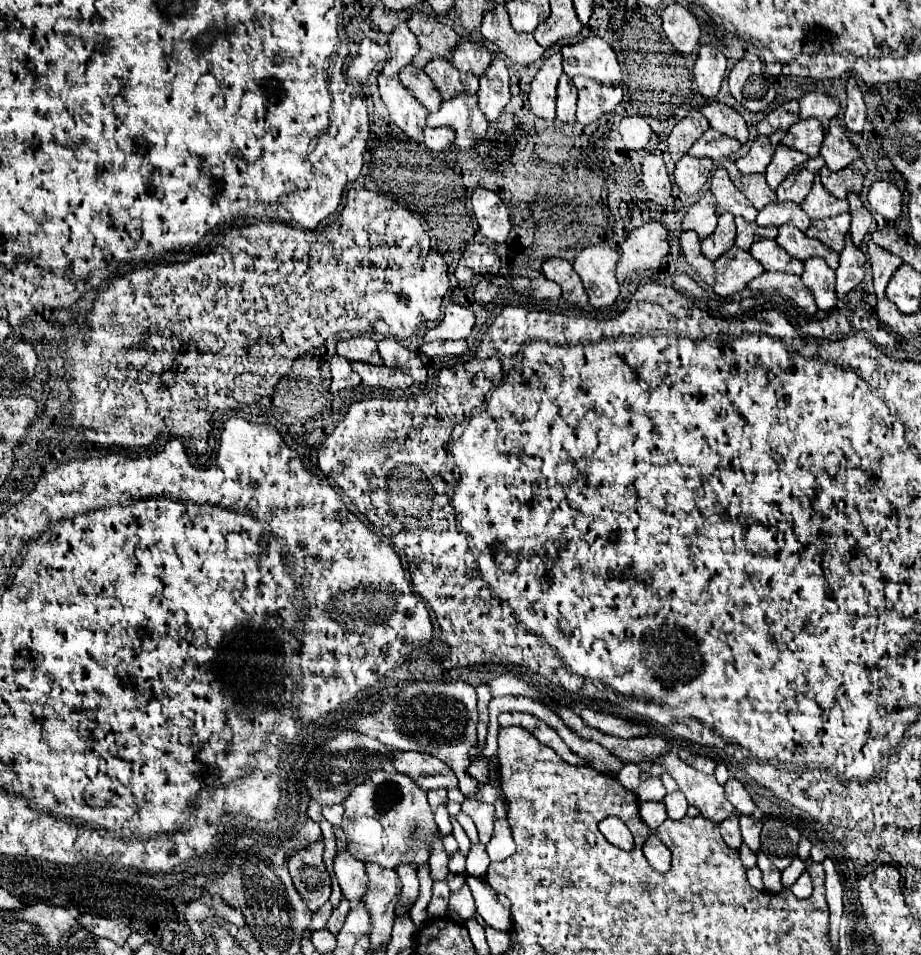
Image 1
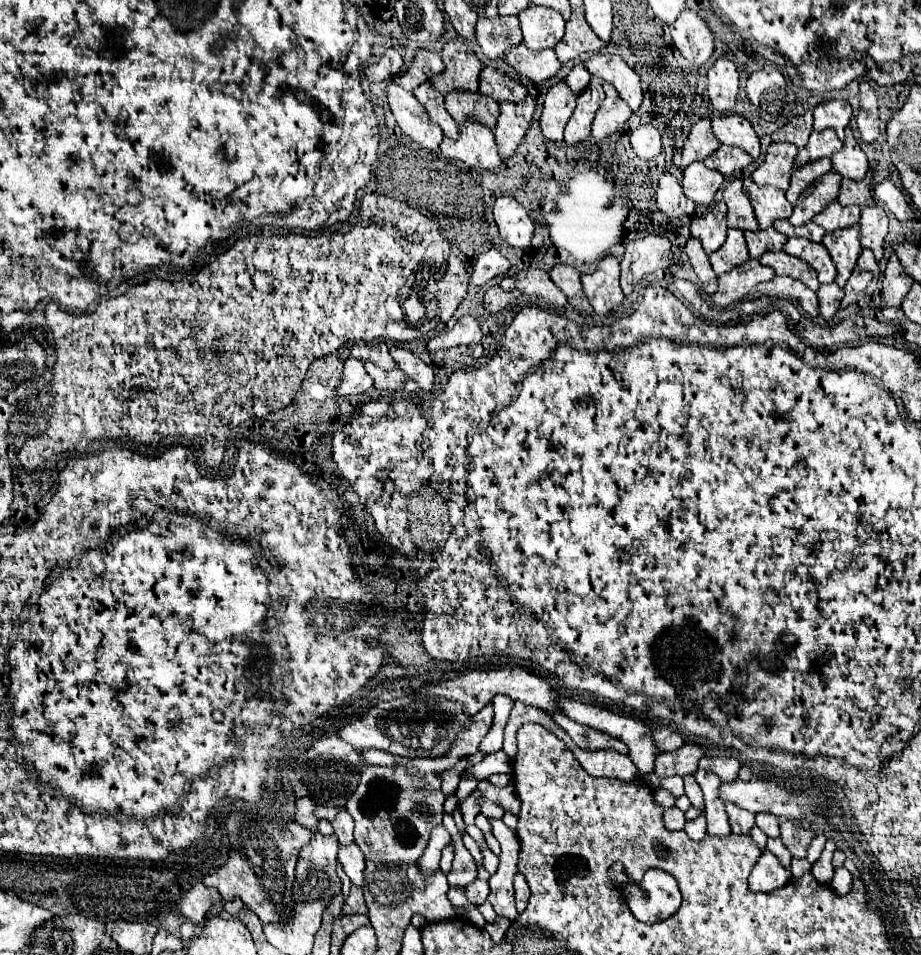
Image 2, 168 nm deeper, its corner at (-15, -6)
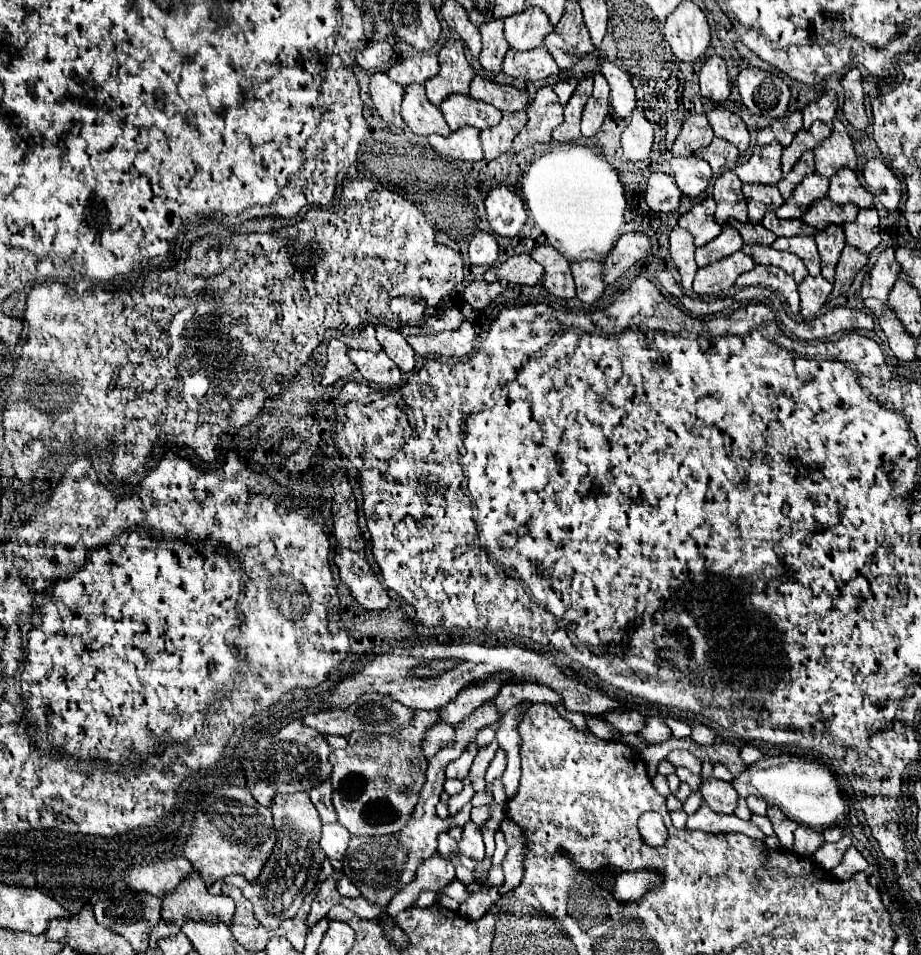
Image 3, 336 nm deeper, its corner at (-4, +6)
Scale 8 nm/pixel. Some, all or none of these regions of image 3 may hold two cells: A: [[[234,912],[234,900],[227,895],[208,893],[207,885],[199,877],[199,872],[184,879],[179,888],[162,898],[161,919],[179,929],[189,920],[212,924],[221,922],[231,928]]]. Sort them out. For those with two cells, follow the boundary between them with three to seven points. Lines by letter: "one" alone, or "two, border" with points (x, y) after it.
A: one

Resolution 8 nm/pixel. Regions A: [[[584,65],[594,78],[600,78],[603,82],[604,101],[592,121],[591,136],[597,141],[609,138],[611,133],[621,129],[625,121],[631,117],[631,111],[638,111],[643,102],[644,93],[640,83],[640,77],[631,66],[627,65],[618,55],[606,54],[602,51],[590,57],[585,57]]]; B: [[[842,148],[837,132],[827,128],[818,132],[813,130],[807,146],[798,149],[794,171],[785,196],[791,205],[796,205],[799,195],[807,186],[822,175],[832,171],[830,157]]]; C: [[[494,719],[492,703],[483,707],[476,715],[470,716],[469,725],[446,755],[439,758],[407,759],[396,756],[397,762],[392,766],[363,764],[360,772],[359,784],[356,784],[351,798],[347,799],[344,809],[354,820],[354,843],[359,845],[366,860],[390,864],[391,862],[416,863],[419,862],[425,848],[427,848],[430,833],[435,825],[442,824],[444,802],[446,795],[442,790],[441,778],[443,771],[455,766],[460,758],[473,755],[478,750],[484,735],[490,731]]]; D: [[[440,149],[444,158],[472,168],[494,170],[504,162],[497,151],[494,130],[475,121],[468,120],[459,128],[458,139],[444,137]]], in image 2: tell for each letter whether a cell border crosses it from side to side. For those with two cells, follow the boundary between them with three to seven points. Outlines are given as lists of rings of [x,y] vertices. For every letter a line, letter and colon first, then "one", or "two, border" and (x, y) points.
A: two, border (604, 82), (609, 82), (614, 87), (631, 110)
B: two, border (829, 158), (818, 158), (795, 166)
C: one
D: one

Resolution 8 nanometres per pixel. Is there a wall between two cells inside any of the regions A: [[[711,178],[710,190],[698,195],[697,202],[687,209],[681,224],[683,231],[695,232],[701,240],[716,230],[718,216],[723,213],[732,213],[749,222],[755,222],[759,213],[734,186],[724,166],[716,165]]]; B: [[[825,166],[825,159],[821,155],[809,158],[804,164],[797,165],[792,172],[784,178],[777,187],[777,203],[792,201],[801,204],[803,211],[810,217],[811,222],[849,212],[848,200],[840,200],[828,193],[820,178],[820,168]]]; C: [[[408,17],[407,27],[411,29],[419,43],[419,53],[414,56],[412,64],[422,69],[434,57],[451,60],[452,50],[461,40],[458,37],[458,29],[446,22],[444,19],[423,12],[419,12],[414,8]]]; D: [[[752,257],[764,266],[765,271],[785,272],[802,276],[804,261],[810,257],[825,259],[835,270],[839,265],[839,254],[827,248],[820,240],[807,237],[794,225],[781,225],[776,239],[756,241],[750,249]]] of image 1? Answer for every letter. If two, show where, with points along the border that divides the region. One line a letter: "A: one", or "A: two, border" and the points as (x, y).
A: two, border (710, 189), (715, 197), (715, 213), (717, 216)
B: two, border (818, 174), (812, 180), (811, 186), (801, 203)
C: one
D: two, border (774, 240), (787, 252), (803, 261)

